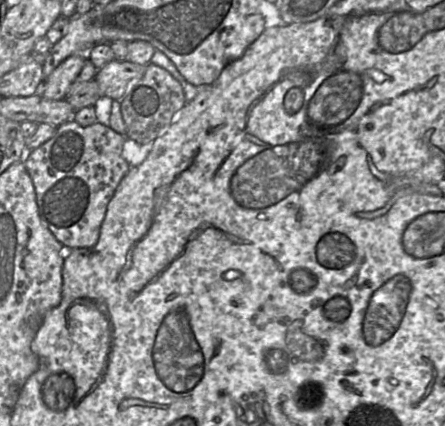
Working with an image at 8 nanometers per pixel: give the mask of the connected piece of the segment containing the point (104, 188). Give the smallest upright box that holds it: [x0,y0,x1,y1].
[25,121,130,248]

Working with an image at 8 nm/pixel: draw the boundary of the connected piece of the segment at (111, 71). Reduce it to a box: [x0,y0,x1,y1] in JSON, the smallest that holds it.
[94,60,147,100]

